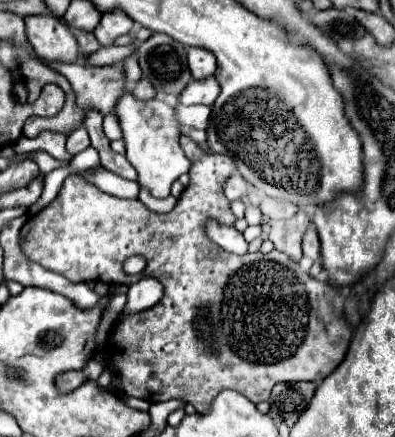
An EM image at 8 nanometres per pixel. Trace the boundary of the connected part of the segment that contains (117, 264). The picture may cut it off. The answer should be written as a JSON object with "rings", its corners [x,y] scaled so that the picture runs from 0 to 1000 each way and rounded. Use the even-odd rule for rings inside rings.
{"rings":[[[461,309],[456,327],[486,373],[476,391],[481,419],[461,437],[451,465],[430,487],[390,487],[354,455],[299,455],[228,423],[203,400],[172,400],[147,451],[96,487],[96,510],[91,492],[81,492],[56,519],[56,570],[66,574],[71,593],[101,602],[137,625],[167,629],[167,638],[187,648],[258,643],[309,652],[349,643],[349,634],[390,634],[415,652],[415,680],[405,693],[359,716],[319,725],[314,735],[304,735],[289,764],[276,769],[268,831],[284,831],[294,854],[309,863],[314,899],[329,908],[370,913],[380,922],[461,913],[471,922],[486,922],[501,945],[522,945],[532,922],[562,890],[608,895],[618,908],[653,922],[678,918],[689,886],[709,872],[815,872],[866,831],[891,776],[886,744],[871,730],[851,730],[846,721],[841,684],[851,680],[851,661],[841,661],[830,648],[790,638],[754,611],[754,602],[699,570],[678,584],[587,584],[532,551],[522,538],[527,506],[547,501],[562,515],[587,515],[597,506],[582,483],[582,465],[562,437],[567,414],[592,391],[592,368],[572,355],[516,350],[476,309]],[[329,584],[370,588],[375,606],[359,625],[314,625],[309,602]]]}

